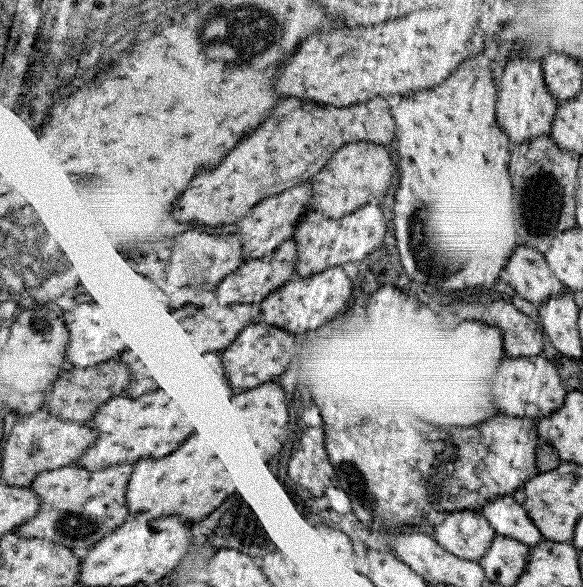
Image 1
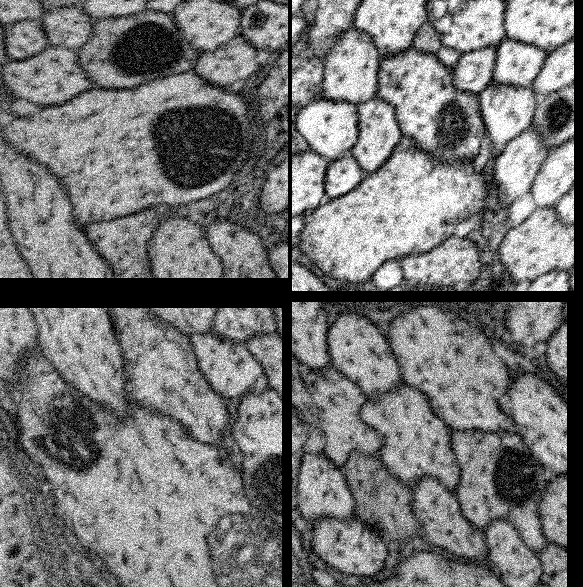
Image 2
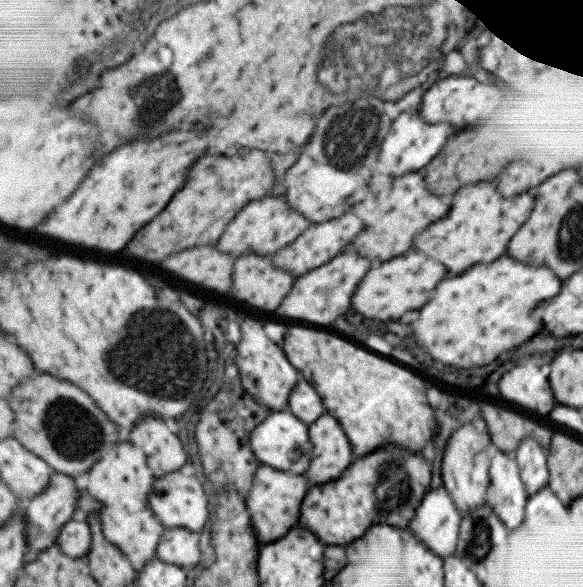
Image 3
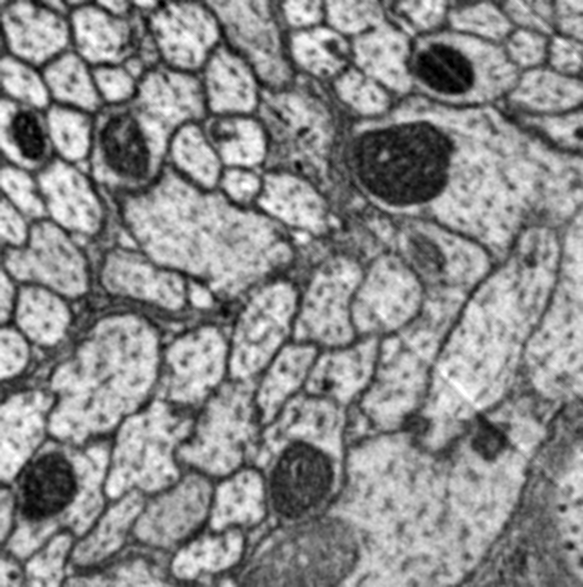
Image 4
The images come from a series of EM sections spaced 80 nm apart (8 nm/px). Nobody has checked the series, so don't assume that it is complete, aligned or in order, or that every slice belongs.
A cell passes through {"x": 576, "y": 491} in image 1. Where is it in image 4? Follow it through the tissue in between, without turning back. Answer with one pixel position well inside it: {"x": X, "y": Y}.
{"x": 98, "y": 38}

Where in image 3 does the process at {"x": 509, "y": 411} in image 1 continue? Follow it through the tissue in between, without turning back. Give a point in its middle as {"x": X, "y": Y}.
{"x": 275, "y": 499}

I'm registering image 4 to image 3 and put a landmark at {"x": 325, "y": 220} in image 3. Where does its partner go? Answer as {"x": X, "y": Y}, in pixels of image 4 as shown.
{"x": 290, "y": 390}

